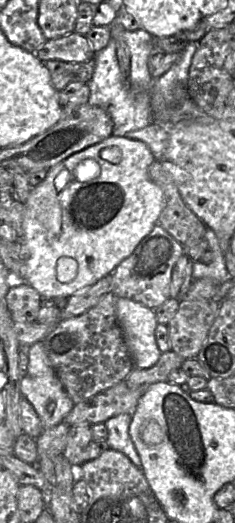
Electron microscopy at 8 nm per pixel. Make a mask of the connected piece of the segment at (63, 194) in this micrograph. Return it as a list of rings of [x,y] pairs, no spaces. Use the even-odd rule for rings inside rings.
[[[112,135],[49,168],[45,179],[31,189],[24,203],[19,239],[26,248],[23,281],[43,299],[69,298],[111,275],[153,230],[163,208],[163,192],[149,177],[149,167],[154,160],[145,143]],[[85,160],[92,160],[99,166],[95,178],[88,182],[83,182],[83,173],[76,176],[76,167]]]

